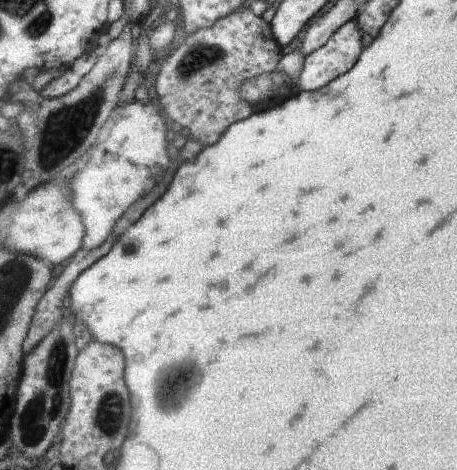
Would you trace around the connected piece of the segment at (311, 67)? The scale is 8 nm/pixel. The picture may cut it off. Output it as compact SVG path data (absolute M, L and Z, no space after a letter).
M355 20L338 28L321 48L303 57L298 90L314 91L349 72L363 52L361 30Z

